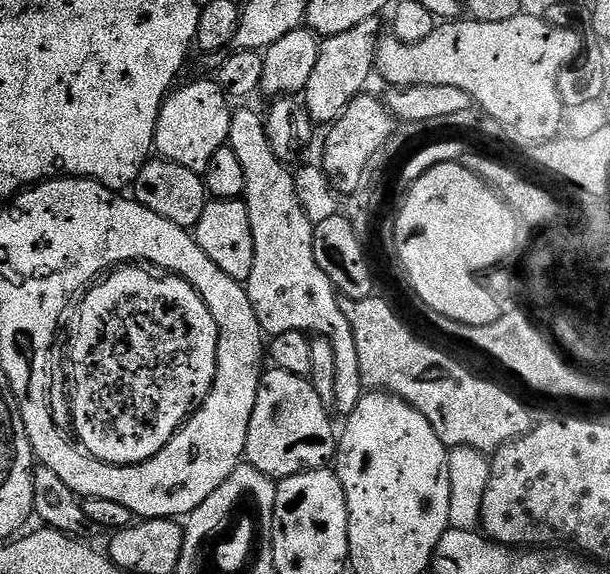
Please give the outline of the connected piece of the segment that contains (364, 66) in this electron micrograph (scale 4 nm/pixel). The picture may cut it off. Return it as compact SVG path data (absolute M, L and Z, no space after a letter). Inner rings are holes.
M370 18L353 28L349 32L341 32L332 38L320 41L317 52L317 64L309 76L309 84L305 84L301 95L303 107L306 108L312 123L330 124L343 114L354 98L359 97L368 89L367 81L375 70L375 53L379 47L381 31L379 18Z

